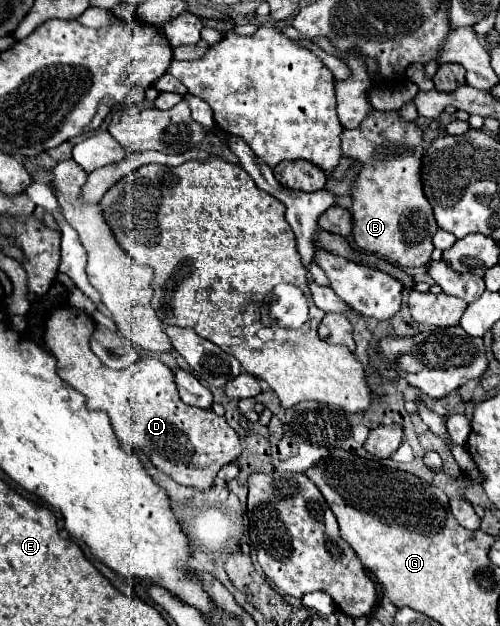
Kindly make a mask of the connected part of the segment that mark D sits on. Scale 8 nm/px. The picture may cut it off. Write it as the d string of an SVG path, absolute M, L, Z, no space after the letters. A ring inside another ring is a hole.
M73 305L57 307L51 313L51 317L45 325L45 345L57 359L57 375L67 385L71 385L73 389L77 389L79 393L83 393L87 397L89 409L105 411L111 419L115 435L123 443L141 449L157 469L161 469L163 473L167 473L181 485L195 487L201 491L209 489L213 485L217 471L225 463L231 463L233 459L237 459L241 455L239 435L227 425L225 417L215 415L211 409L199 409L199 407L191 407L191 405L183 403L175 389L175 383L173 383L173 371L167 365L163 365L159 359L143 357L123 371L121 369L113 371L113 369L105 367L97 359L97 355L89 349L89 339L93 335L93 329L95 329L95 319L89 313L85 313L83 309L77 309Z

